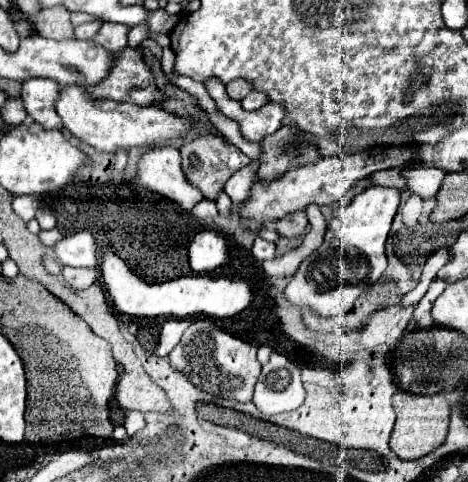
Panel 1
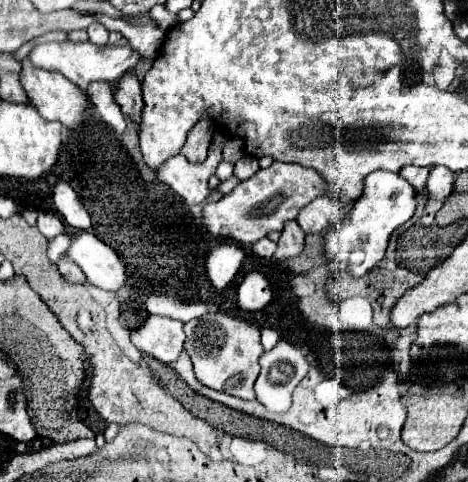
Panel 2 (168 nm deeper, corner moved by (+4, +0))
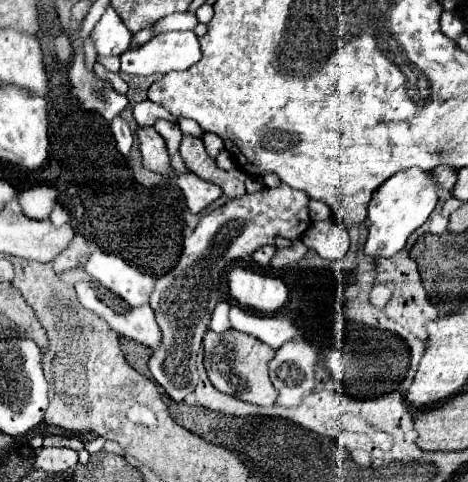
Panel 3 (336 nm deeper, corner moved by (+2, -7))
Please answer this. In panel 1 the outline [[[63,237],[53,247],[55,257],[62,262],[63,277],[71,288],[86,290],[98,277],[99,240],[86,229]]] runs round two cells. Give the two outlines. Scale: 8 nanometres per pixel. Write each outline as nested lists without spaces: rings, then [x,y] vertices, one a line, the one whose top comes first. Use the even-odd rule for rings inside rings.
[[[83,229],[63,237],[53,247],[55,257],[62,262],[63,267],[98,267],[97,236],[92,236],[92,232]]]
[[[63,267],[63,277],[66,279],[66,283],[76,290],[86,290],[92,286],[98,273],[96,268]]]

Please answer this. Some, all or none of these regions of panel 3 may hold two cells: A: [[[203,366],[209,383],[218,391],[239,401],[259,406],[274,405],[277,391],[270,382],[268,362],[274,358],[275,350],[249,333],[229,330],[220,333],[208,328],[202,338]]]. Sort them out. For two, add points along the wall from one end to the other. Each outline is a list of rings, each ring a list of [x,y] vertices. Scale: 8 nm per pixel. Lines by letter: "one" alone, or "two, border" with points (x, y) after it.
A: one

